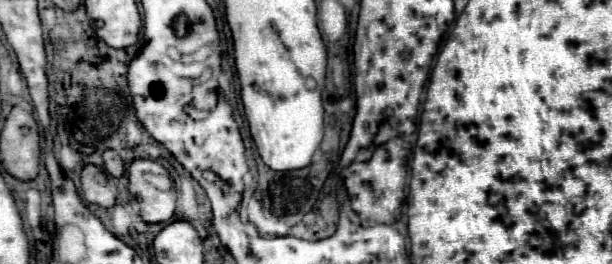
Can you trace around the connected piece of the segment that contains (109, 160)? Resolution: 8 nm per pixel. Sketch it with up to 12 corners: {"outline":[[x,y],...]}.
{"outline":[[114,150],[104,152],[104,170],[110,176],[124,174],[124,162]]}

